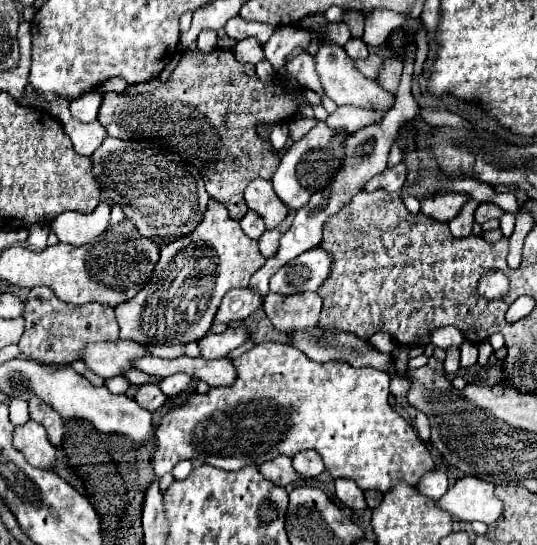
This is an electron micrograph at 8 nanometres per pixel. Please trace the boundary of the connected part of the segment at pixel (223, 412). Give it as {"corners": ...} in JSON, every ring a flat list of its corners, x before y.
{"corners":[[258,343,234,359,234,365,234,385,212,387,206,395,192,393,180,407,162,417,156,427,156,447,150,455,156,477,170,473,182,459,198,459,218,469,236,471,246,465,262,465,278,455,294,457,306,449,314,449,322,455,324,465,334,479,352,479,362,491,376,489,386,493,398,479,418,485,424,473,436,469,432,453,420,441,414,427,390,407,388,373,370,367,354,369,348,363,336,361,316,363,296,347,284,343]]}

